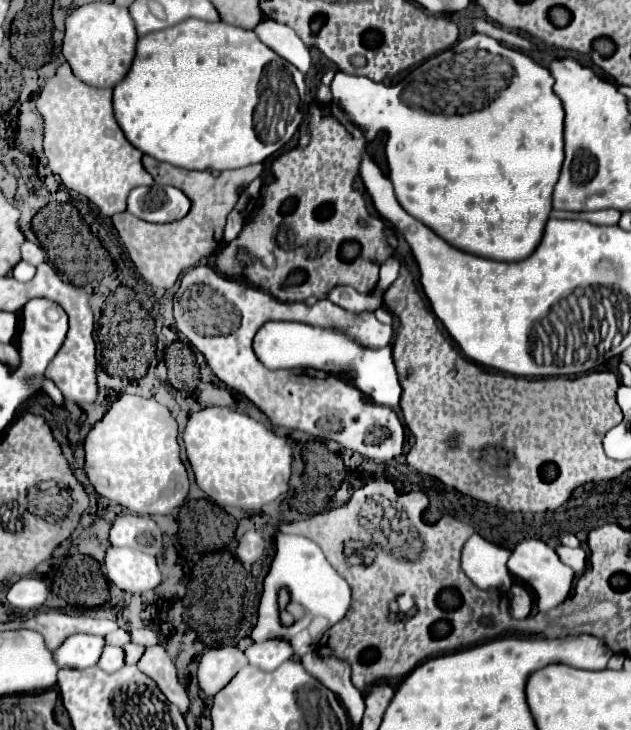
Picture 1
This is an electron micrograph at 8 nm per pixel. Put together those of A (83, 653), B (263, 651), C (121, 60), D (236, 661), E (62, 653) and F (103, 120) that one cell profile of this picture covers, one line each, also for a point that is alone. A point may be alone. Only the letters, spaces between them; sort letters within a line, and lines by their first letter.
A E
B
C
D
F

